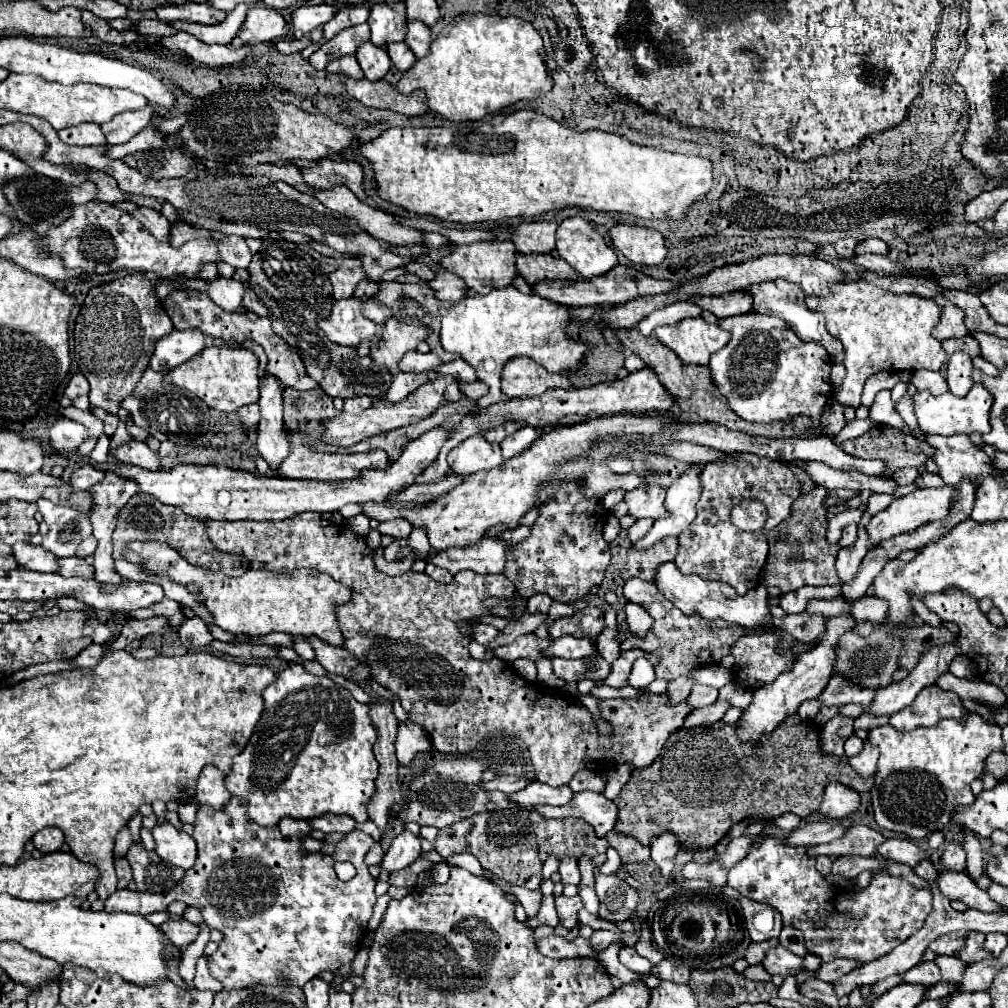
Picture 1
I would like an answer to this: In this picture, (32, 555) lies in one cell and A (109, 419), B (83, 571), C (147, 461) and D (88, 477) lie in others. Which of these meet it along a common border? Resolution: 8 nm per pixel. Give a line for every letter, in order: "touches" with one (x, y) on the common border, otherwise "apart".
A: apart
B: touches (59, 565)
C: apart
D: apart

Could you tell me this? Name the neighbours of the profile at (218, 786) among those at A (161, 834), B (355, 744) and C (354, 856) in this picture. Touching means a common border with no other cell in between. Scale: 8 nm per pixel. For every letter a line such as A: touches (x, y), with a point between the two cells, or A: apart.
A: apart
B: touches (227, 786)
C: touches (215, 808)

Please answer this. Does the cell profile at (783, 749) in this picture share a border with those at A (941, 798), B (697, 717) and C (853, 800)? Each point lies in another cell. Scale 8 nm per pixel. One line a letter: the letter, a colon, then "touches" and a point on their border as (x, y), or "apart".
A: touches (874, 782)
B: touches (702, 725)
C: touches (840, 784)

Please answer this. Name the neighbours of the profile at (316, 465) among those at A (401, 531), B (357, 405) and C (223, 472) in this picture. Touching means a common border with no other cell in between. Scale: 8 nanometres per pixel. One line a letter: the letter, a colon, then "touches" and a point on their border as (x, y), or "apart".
A: apart
B: apart
C: touches (335, 481)

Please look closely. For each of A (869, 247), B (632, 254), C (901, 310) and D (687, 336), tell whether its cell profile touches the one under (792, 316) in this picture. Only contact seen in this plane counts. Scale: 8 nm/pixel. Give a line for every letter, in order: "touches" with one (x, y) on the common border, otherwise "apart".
A: apart
B: apart
C: touches (833, 335)
D: apart

